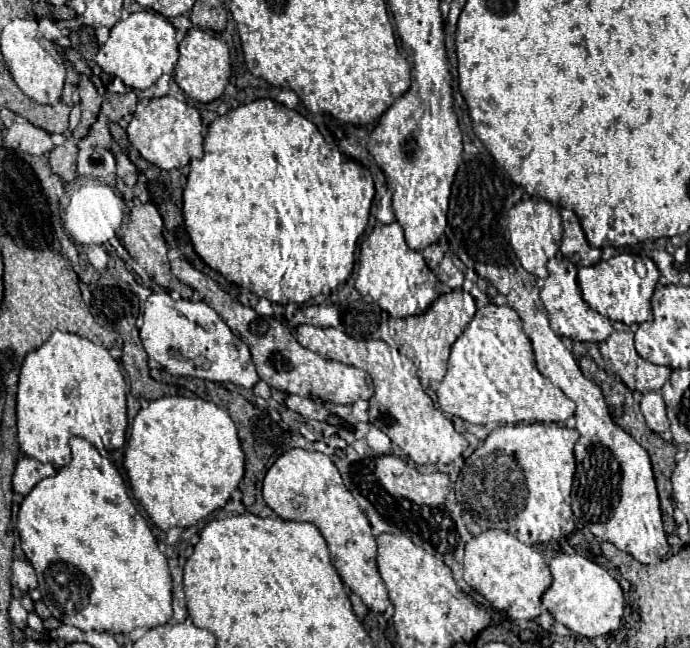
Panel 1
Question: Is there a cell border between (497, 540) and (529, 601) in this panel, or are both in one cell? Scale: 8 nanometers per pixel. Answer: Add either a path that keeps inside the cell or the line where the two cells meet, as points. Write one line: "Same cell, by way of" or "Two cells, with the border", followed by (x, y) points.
Same cell, by way of (507, 583)

